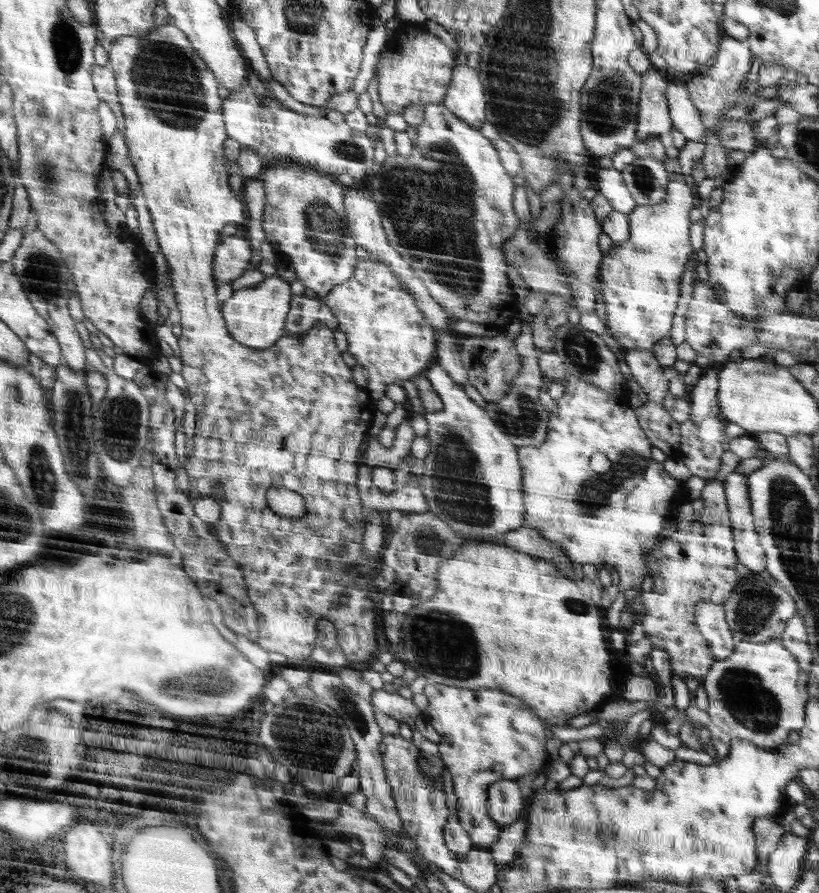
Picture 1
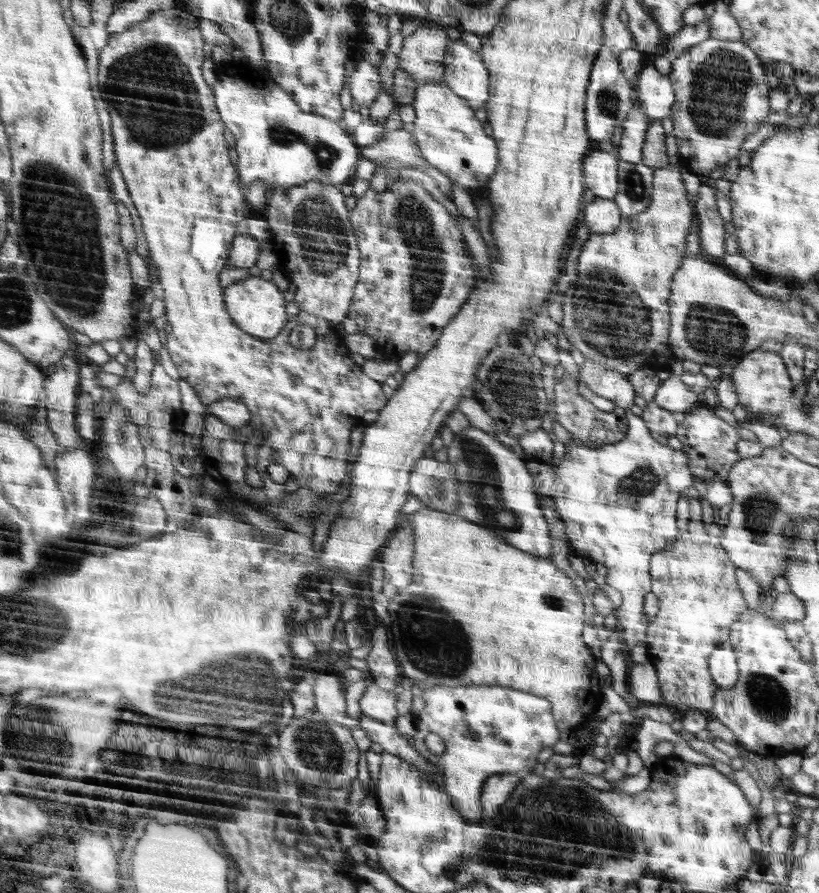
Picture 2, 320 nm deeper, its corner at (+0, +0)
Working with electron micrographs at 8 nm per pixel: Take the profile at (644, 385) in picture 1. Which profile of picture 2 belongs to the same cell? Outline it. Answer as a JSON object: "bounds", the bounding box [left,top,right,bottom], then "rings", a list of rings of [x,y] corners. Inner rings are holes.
{"bounds":[653,373,703,413],"rings":[[[673,373],[658,387],[653,401],[670,412],[683,413],[703,403],[702,397],[692,392],[692,389],[681,381],[680,375]]]}

